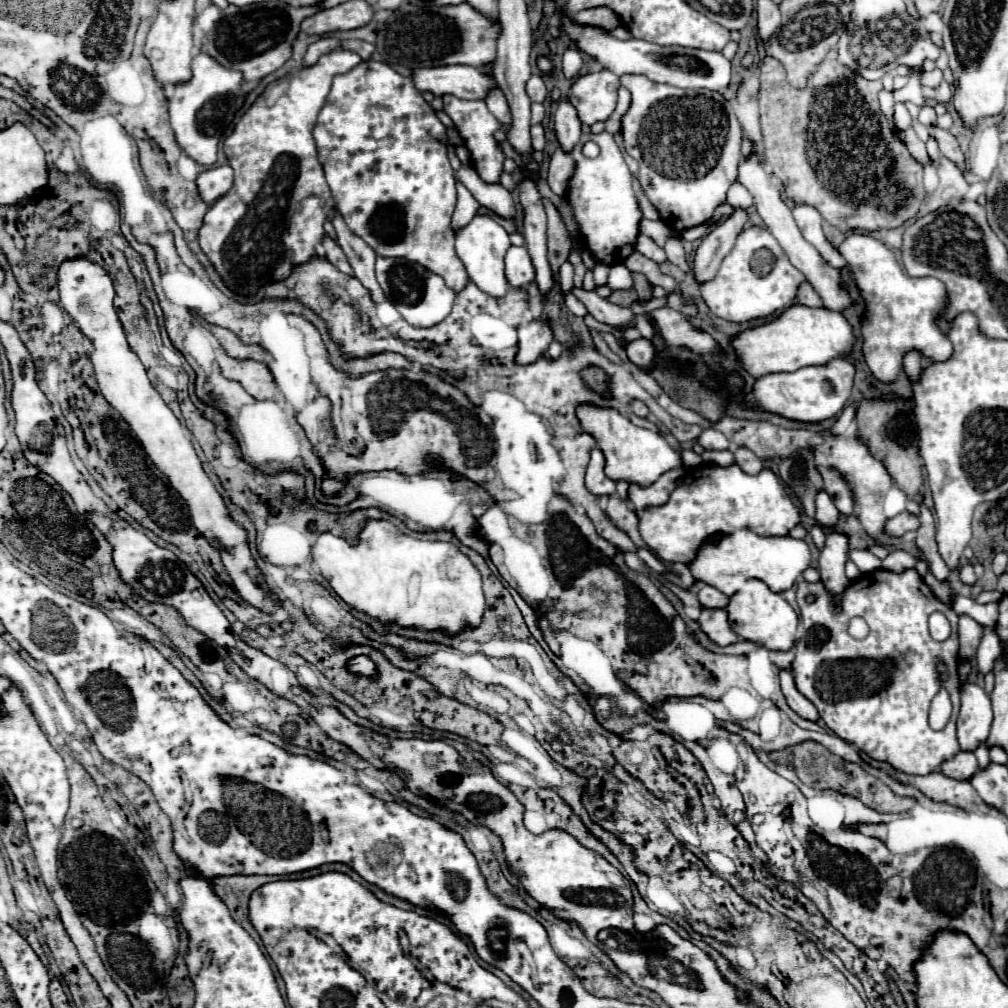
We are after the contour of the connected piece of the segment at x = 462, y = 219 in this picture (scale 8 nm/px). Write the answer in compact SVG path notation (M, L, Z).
M457 182L457 206L455 206L455 214L453 214L451 226L455 230L465 228L475 218L479 208L481 208L481 204L473 198L473 194L461 182Z

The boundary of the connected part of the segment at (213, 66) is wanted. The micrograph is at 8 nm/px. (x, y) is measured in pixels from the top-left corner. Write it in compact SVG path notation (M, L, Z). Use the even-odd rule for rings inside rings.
M199 52L193 58L191 70L193 70L191 80L175 84L169 96L171 128L181 150L187 156L191 156L195 162L203 166L211 166L217 162L217 146L225 132L225 126L229 126L235 114L241 110L237 102L243 78L241 74L237 74L237 70L225 70L225 66L213 62L213 58L209 58L209 54L205 52Z

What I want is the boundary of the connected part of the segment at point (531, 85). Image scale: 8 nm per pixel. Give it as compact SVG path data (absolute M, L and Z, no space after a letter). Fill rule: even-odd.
M531 76L527 82L527 94L533 102L543 102L547 98L547 88L541 76Z

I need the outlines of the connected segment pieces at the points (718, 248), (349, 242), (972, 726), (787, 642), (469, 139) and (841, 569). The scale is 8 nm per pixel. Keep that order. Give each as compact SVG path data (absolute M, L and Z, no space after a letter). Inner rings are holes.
M735 208L727 220L723 220L721 224L715 224L709 230L709 234L703 238L701 246L695 252L693 274L697 282L707 282L717 274L721 260L731 252L747 218L749 216L743 208Z
M339 212L333 214L331 224L337 234L337 244L343 248L343 252L353 268L353 274L371 292L373 300L377 304L381 304L385 300L385 296L381 294L381 286L377 286L377 278L375 278L375 252L345 226Z
M977 684L961 686L961 712L957 718L957 738L961 750L975 750L987 740L993 724L991 700Z
M747 580L745 586L731 596L727 612L729 612L729 622L733 630L741 638L757 642L769 650L791 650L797 640L797 634L799 634L797 612L781 594L769 590L769 586L765 586L765 582L761 580Z
M443 96L443 110L451 116L451 120L455 122L461 138L465 140L469 152L471 152L471 164L475 166L475 170L479 172L479 176L485 182L499 182L499 174L503 172L503 152L495 140L495 132L501 128L501 124L497 122L497 118L487 110L483 100L461 100L455 96Z
M831 530L825 538L819 556L819 572L823 584L833 596L839 596L849 586L849 578L845 576L847 560L849 560L849 536Z

